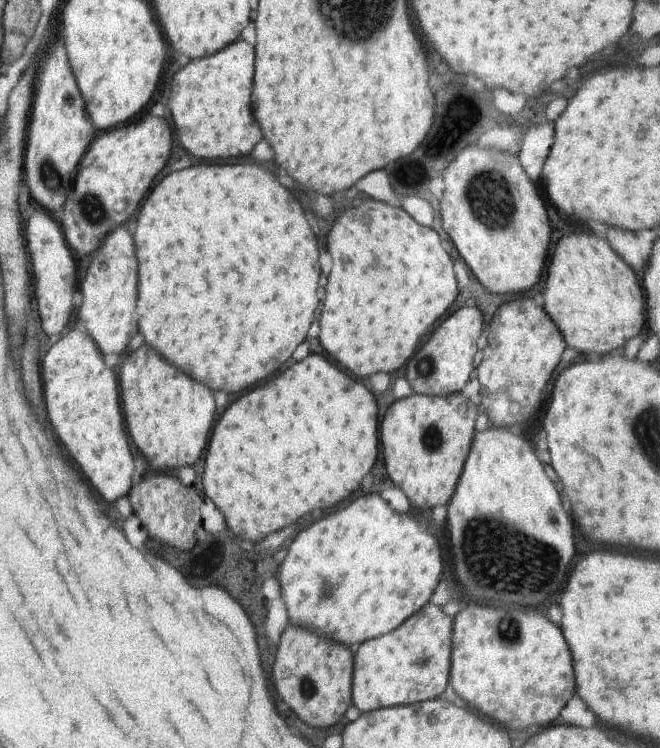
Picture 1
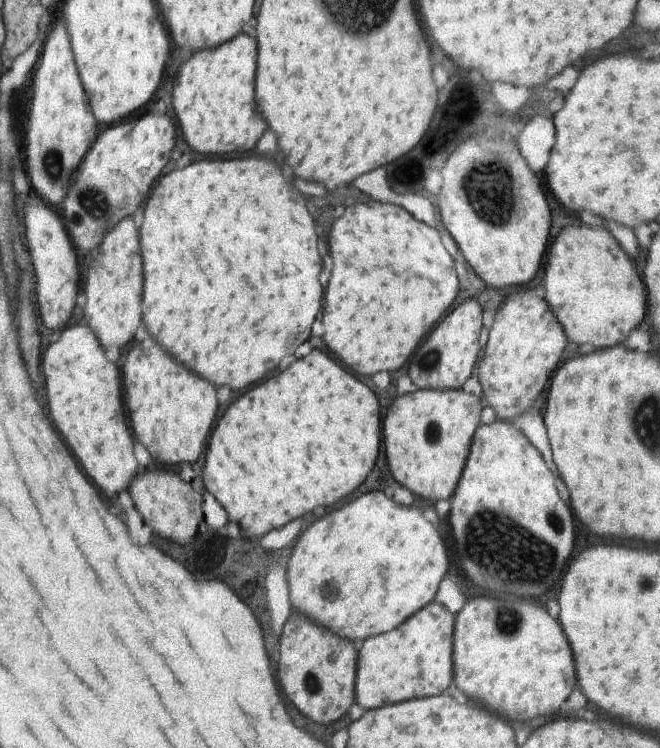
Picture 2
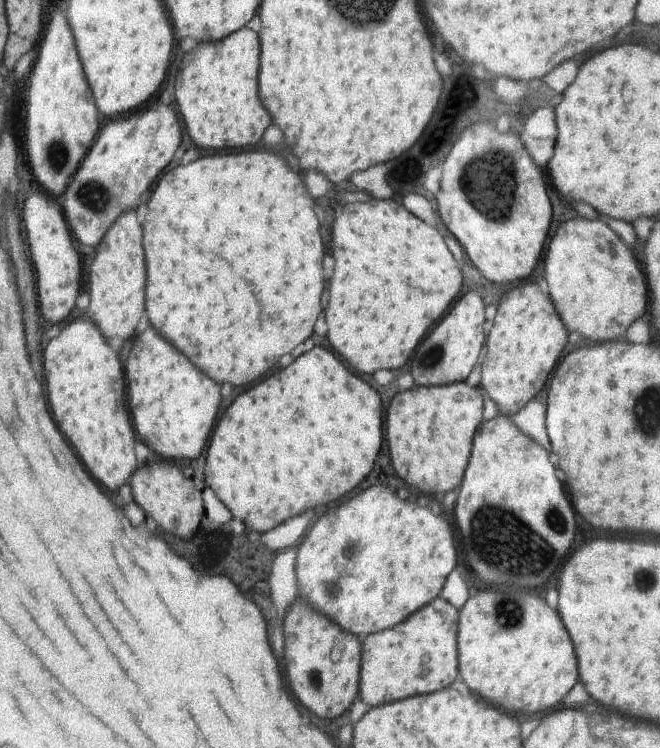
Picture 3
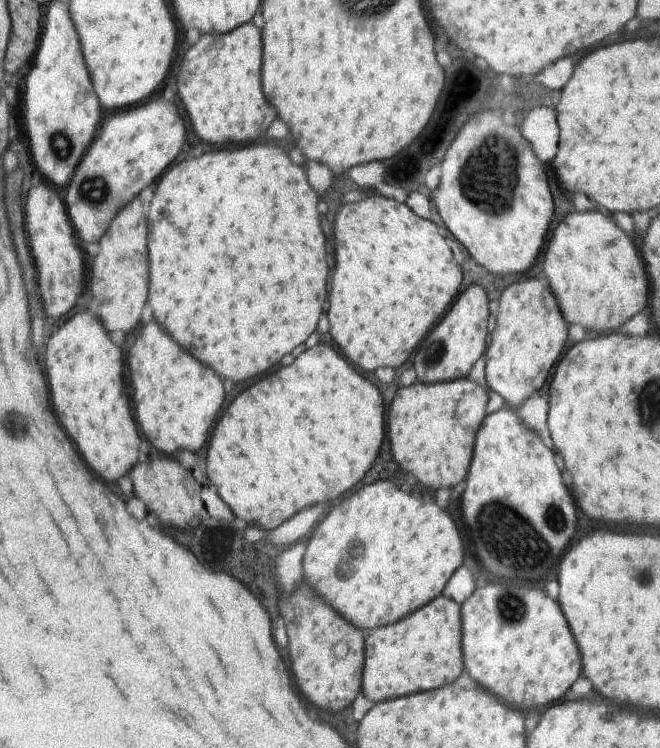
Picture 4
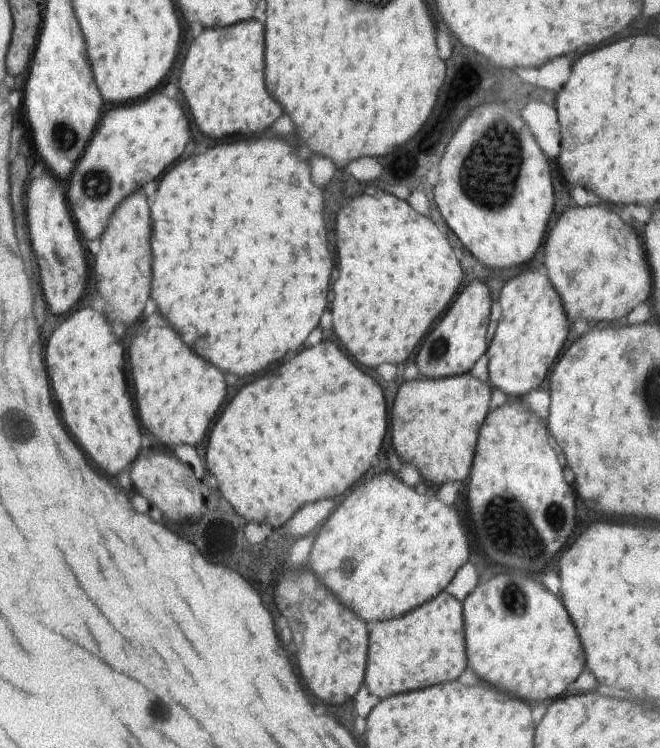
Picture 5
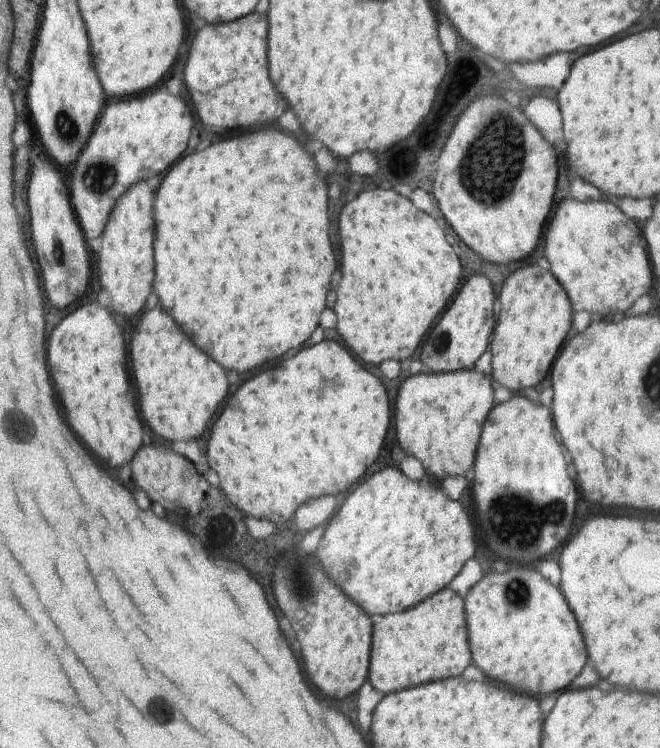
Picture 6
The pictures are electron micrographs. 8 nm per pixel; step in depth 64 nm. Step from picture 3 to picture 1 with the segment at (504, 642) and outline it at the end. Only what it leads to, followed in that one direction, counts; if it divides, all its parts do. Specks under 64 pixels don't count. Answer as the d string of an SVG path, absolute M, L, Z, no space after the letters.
M466 604L453 617L450 686L454 694L468 700L466 706L477 710L507 732L526 730L531 726L550 726L564 704L576 693L574 666L568 644L556 624L544 614L510 604L506 608L488 608L480 604Z

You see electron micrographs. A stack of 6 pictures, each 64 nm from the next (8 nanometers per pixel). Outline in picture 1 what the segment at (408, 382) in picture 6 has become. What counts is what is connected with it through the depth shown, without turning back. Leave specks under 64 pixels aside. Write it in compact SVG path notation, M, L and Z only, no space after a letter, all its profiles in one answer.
M412 393L408 398L395 400L388 408L379 428L379 438L382 441L380 451L384 456L388 478L395 488L405 493L410 506L429 512L436 506L447 506L468 458L479 414L481 408L477 400L465 398L461 393L448 396L422 396Z

